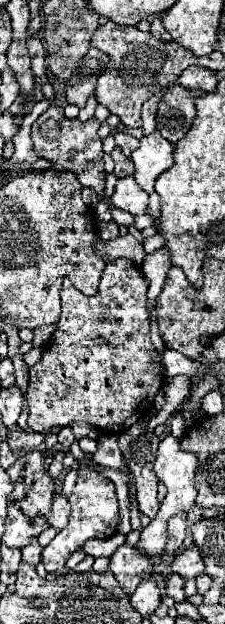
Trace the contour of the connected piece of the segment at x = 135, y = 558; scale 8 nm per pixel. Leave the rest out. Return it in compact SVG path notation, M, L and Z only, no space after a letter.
M120 545L116 549L116 553L110 557L110 571L118 579L120 587L130 595L136 591L136 587L142 581L150 579L152 563L138 549L134 549L130 545Z

